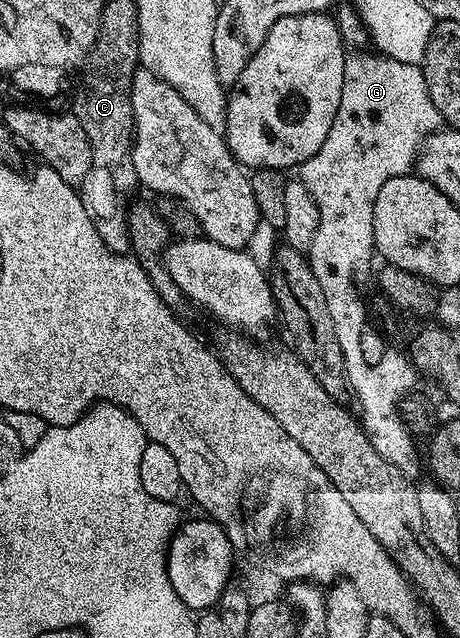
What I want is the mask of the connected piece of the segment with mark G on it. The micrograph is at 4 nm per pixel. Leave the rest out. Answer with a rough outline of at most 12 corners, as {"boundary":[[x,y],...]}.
{"boundary":[[344,58],[334,127],[299,166],[306,251],[374,451],[422,473],[411,364],[362,359],[374,199],[441,128],[420,65]]}

